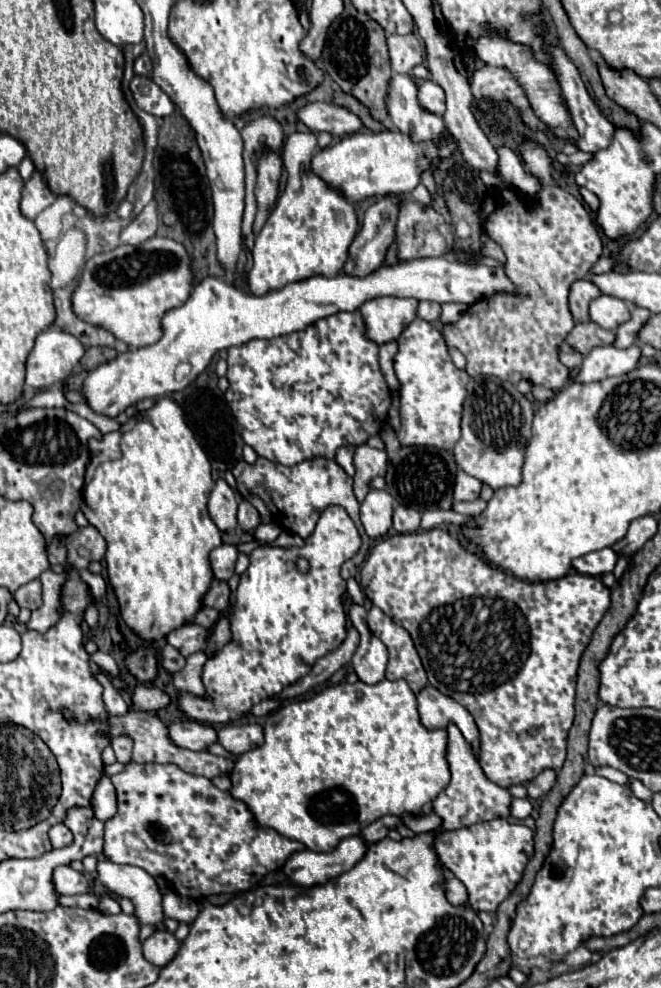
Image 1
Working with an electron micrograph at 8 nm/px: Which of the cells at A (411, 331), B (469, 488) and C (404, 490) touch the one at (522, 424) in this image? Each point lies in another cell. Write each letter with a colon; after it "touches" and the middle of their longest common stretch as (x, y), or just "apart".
A: touches (461, 414)
B: touches (470, 475)
C: touches (454, 459)

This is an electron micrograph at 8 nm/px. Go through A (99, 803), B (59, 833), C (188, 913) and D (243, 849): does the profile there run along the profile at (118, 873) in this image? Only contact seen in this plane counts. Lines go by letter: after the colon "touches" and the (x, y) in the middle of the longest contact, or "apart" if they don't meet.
A: apart
B: apart
C: touches (162, 907)
D: touches (144, 869)

